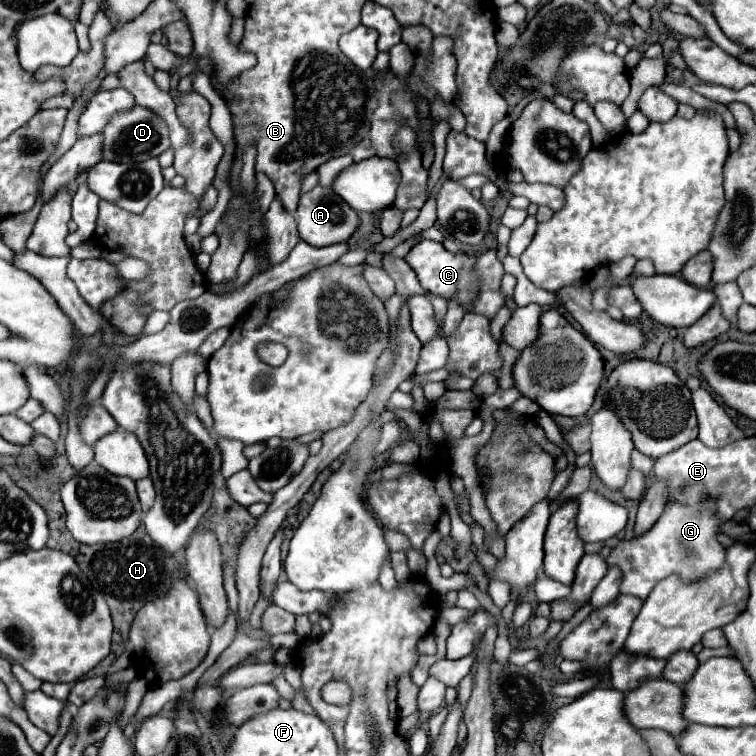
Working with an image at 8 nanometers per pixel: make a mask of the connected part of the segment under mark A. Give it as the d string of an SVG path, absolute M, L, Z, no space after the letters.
M316 186L314 190L300 196L296 210L296 222L300 238L312 246L330 246L334 242L346 242L358 226L358 214L332 190Z

